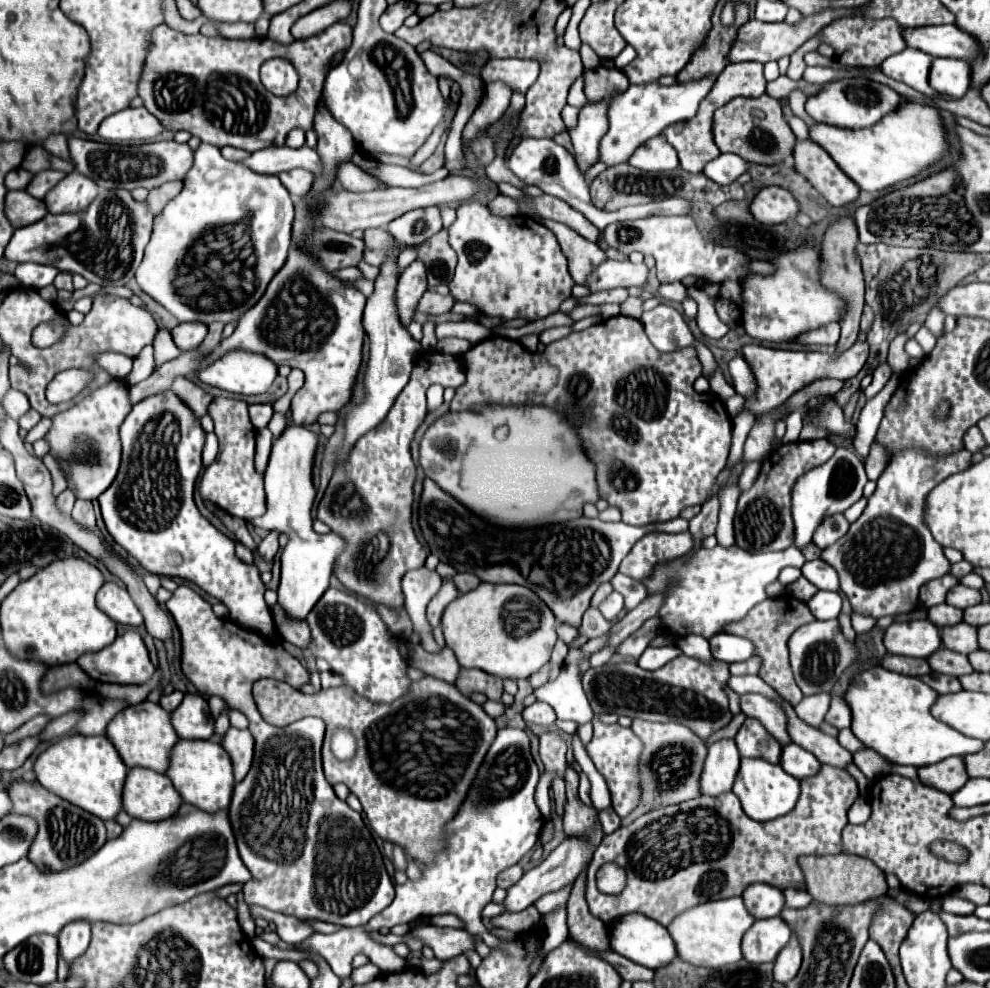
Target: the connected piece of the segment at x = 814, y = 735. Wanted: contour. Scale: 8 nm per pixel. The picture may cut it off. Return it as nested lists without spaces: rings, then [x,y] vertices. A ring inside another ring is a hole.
[[[787,707],[787,731],[791,733],[791,739],[793,743],[801,745],[803,749],[811,751],[821,763],[825,765],[833,765],[833,767],[839,767],[839,769],[847,769],[851,763],[853,763],[853,757],[851,753],[839,745],[839,741],[831,735],[825,735],[823,731],[803,723],[793,707]]]

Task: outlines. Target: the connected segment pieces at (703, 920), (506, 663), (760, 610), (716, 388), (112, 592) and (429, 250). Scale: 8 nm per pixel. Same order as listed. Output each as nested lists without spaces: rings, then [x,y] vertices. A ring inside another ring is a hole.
[[[731,897],[731,899],[709,901],[709,903],[697,905],[695,909],[687,909],[679,917],[675,917],[675,921],[667,929],[677,945],[679,957],[683,961],[687,961],[691,965],[699,965],[699,967],[717,969],[717,967],[743,959],[741,939],[753,923],[755,923],[755,917],[747,911],[743,899]]]
[[[481,583],[477,589],[459,595],[443,613],[445,643],[455,651],[461,667],[477,667],[485,673],[509,679],[527,679],[539,671],[557,641],[555,615],[523,585]]]
[[[787,595],[787,597],[767,599],[759,605],[755,605],[755,609],[747,615],[747,621],[739,621],[739,625],[731,625],[731,629],[727,629],[727,633],[735,633],[735,635],[741,635],[741,637],[755,641],[757,655],[763,659],[763,669],[759,671],[759,677],[767,685],[771,685],[791,705],[797,705],[803,699],[803,693],[793,679],[787,641],[801,625],[811,623],[811,621],[815,621],[815,617],[807,609],[807,605],[803,601],[795,601],[795,597]]]
[[[717,369],[715,371],[715,375],[709,379],[709,383],[711,383],[711,391],[713,393],[717,393],[721,399],[729,399],[729,397],[733,397],[735,395],[735,389],[731,387],[731,383],[727,383],[725,381],[725,377],[721,375],[721,371]]]
[[[109,581],[99,589],[97,605],[115,623],[121,623],[121,625],[141,625],[143,623],[143,615],[135,607],[129,591],[125,587],[117,587],[117,583]]]
[[[439,231],[429,241],[421,243],[417,247],[417,259],[421,259],[435,277],[439,277],[443,283],[449,283],[457,265],[457,253],[451,249],[447,241],[447,231]]]

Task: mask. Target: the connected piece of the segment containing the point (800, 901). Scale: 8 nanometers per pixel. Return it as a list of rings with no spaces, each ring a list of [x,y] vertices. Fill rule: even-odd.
[[[785,889],[783,895],[785,895],[785,905],[795,907],[795,909],[807,907],[813,901],[813,897],[803,889]]]

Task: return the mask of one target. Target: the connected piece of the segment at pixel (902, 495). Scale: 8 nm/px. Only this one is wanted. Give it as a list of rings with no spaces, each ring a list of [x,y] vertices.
[[[903,449],[889,459],[863,515],[851,523],[843,539],[821,553],[821,559],[839,573],[841,591],[851,601],[855,613],[875,619],[911,613],[919,605],[921,585],[951,571],[943,547],[933,539],[923,521],[925,501],[943,479],[967,469],[969,459],[971,453],[965,449],[943,457],[923,453],[923,449]]]

